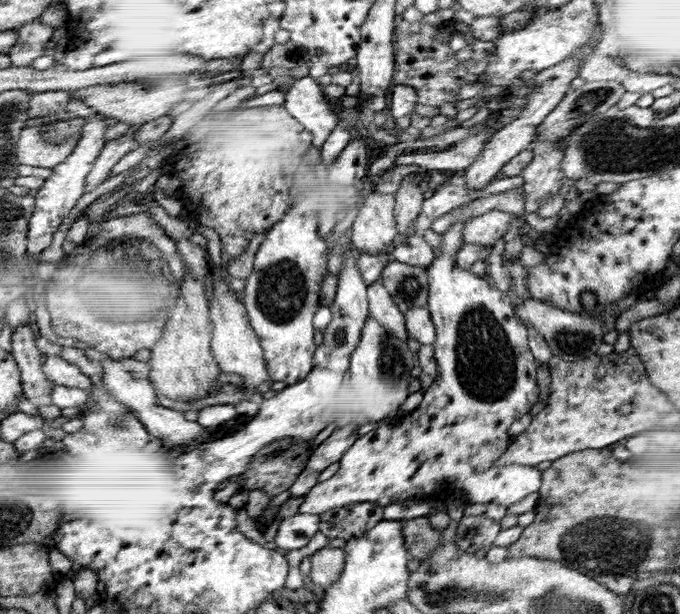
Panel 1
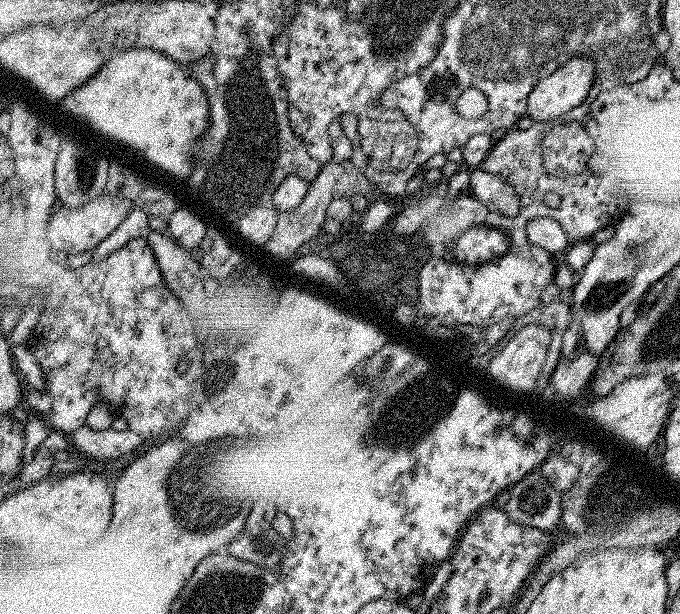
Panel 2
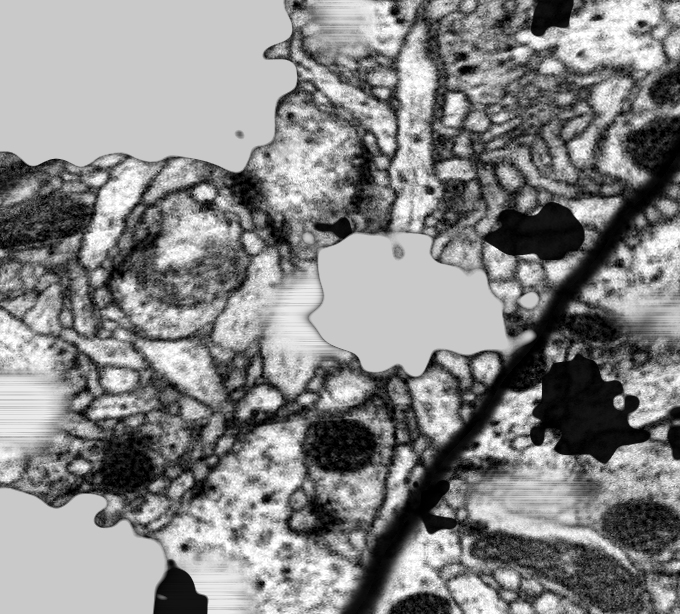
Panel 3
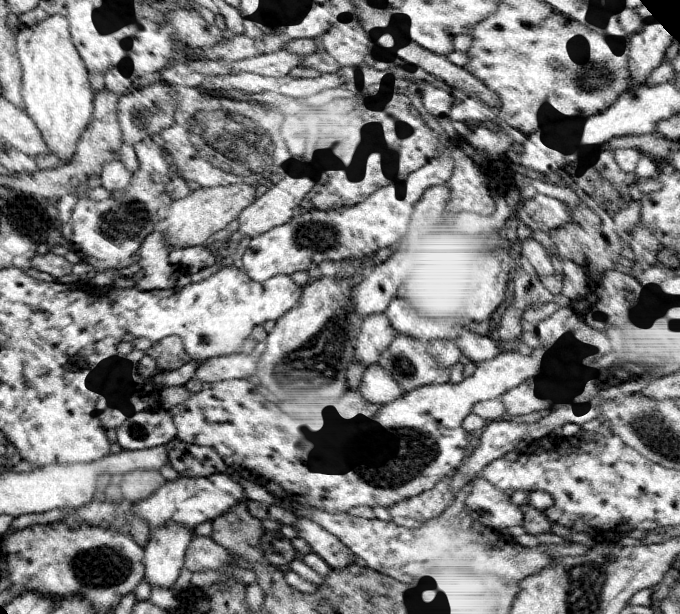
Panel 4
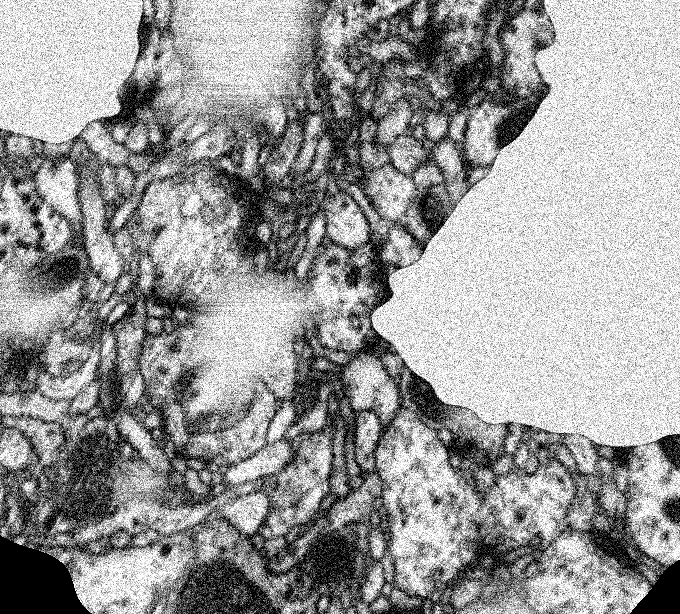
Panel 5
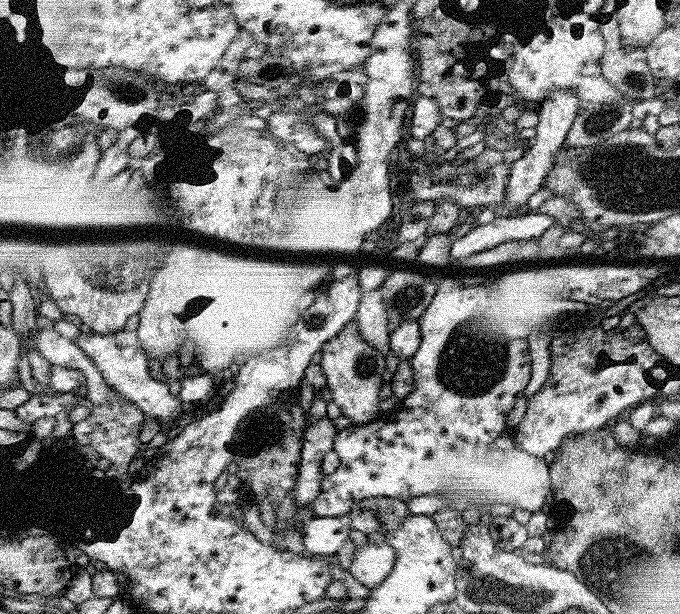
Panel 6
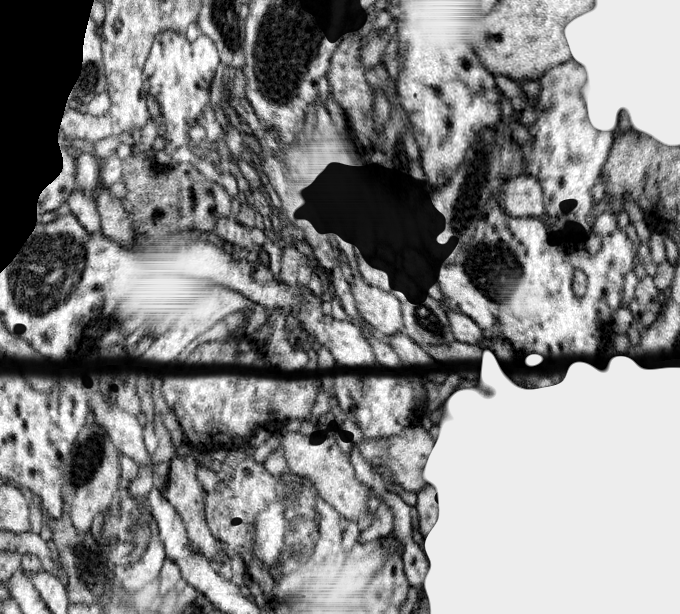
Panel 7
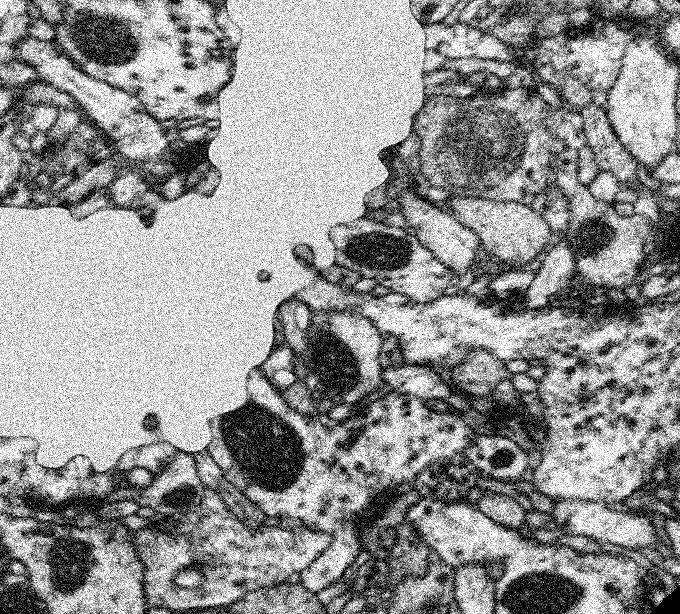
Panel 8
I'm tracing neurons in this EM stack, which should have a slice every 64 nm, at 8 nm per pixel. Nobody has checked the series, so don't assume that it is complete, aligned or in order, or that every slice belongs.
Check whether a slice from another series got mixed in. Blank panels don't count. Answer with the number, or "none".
2

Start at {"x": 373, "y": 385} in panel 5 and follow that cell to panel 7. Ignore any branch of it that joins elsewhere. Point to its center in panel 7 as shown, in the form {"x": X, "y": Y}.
{"x": 411, "y": 458}

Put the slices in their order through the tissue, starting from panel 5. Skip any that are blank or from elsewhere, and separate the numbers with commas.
5, 7, 3, 6, 1, 8, 4

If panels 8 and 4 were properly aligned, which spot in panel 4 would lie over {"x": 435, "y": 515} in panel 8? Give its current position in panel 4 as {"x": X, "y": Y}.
{"x": 204, "y": 489}

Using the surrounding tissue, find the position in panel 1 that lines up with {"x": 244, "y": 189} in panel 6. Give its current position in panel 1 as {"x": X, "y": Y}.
{"x": 254, "y": 159}

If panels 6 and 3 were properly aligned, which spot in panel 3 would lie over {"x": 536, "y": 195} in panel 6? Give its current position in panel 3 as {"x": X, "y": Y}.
{"x": 600, "y": 176}

